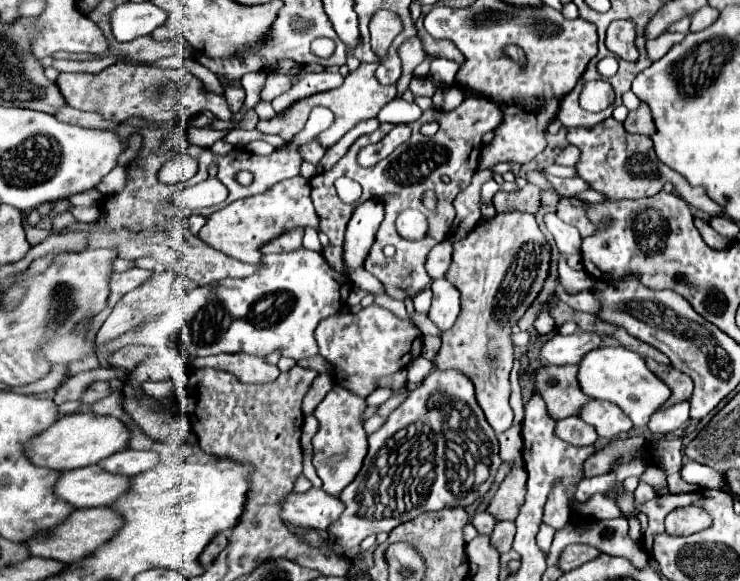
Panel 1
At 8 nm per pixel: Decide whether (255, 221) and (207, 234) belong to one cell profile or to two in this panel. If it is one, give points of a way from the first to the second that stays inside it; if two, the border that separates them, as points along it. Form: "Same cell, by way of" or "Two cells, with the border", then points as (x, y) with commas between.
Same cell, by way of (233, 231)

